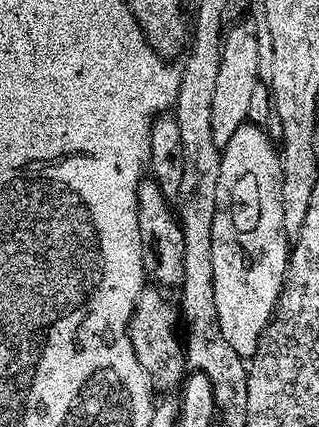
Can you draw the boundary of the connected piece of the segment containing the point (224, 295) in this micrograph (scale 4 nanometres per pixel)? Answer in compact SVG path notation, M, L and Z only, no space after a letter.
M246 124L233 131L233 139L221 149L221 179L217 179L217 211L213 215L213 303L217 306L217 323L221 323L221 335L229 342L229 347L237 351L244 359L255 356L263 332L275 315L275 305L279 301L279 293L283 290L283 280L287 278L287 259L289 256L289 238L285 231L285 211L283 210L283 162L280 150L267 138L266 128Z

